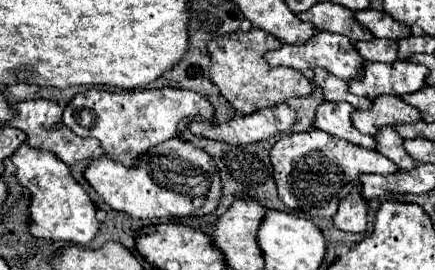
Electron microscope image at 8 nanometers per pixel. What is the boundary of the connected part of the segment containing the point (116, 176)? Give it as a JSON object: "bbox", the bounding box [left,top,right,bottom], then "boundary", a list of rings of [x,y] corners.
{"bbox":[84,137,222,219],"boundary":[[[174,137],[154,147],[144,155],[144,163],[136,167],[124,167],[114,159],[96,159],[84,171],[84,177],[94,191],[116,211],[124,211],[136,219],[154,217],[206,217],[222,199],[222,183],[212,163],[212,157],[204,149]]]}

